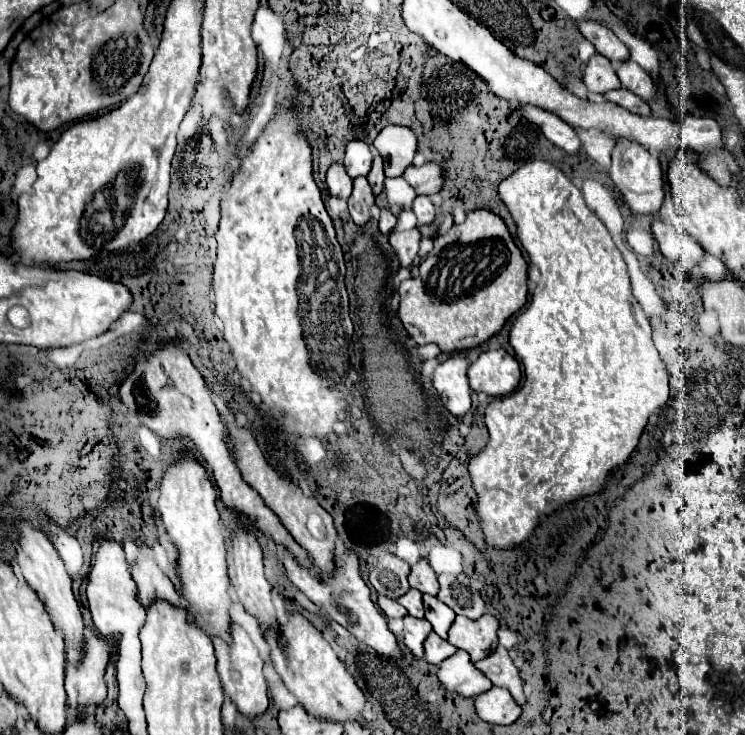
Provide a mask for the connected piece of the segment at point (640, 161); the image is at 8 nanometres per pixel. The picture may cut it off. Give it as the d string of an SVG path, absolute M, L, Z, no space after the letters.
M616 141L612 149L612 165L608 169L610 179L614 185L622 191L628 207L634 213L658 213L664 201L664 191L662 191L662 169L658 157L652 157L648 149L644 149L638 141Z

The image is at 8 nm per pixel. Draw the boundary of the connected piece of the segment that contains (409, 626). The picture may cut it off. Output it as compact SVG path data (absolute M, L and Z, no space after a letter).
M410 615L404 617L404 645L414 659L422 657L424 653L422 643L430 631L432 631L432 625L426 619L414 619Z

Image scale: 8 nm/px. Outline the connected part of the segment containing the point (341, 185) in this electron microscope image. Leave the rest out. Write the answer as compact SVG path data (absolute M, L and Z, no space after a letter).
M332 163L326 173L326 185L332 195L348 199L352 193L352 179L348 177L346 169L342 163Z

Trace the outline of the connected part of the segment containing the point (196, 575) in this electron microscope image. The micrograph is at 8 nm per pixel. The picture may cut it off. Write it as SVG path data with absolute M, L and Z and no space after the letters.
M184 451L166 467L160 481L160 499L156 507L162 515L170 539L180 551L178 571L186 609L194 615L196 623L208 635L218 635L228 641L228 611L232 607L232 597L230 579L226 573L226 541L216 509L216 491L212 485L212 475L190 451Z

